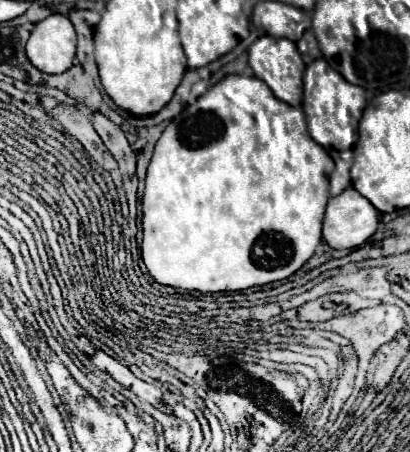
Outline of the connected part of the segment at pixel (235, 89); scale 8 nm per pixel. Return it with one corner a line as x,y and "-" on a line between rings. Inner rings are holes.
227,75
213,85
205,95
201,95
193,105
183,109
163,131
155,145
151,163
147,167
145,193
143,193
143,241
141,241
141,259
149,275
173,289
201,291
201,293
219,293
219,291
243,291
251,287
261,287
273,281
281,281
295,271
299,271
313,255
315,247
321,243
321,221
325,205
329,199
329,175
333,173
335,163
329,153
311,141
307,133
305,113
299,107
291,107
285,101
279,101
271,89
257,77
247,75
-
239,149
247,149
251,157
239,157

